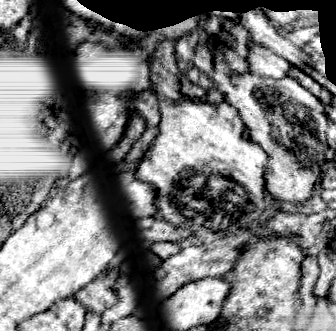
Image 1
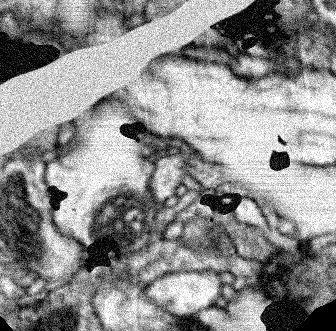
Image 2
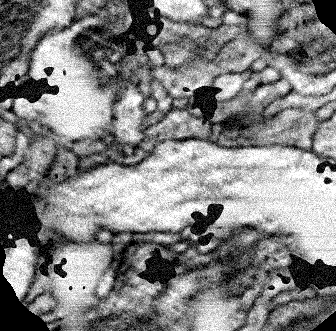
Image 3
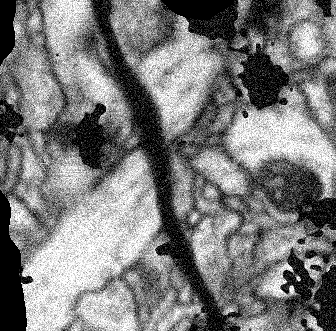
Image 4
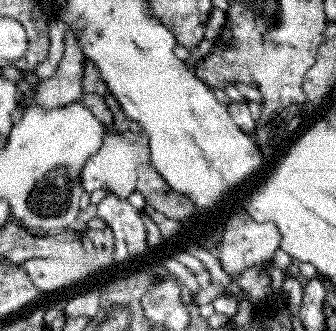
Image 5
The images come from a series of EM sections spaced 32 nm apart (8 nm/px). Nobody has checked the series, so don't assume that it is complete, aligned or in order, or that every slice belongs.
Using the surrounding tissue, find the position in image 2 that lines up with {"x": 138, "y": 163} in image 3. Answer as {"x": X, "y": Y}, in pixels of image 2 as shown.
{"x": 185, "y": 141}

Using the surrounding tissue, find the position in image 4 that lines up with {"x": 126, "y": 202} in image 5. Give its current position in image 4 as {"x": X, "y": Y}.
{"x": 205, "y": 217}

